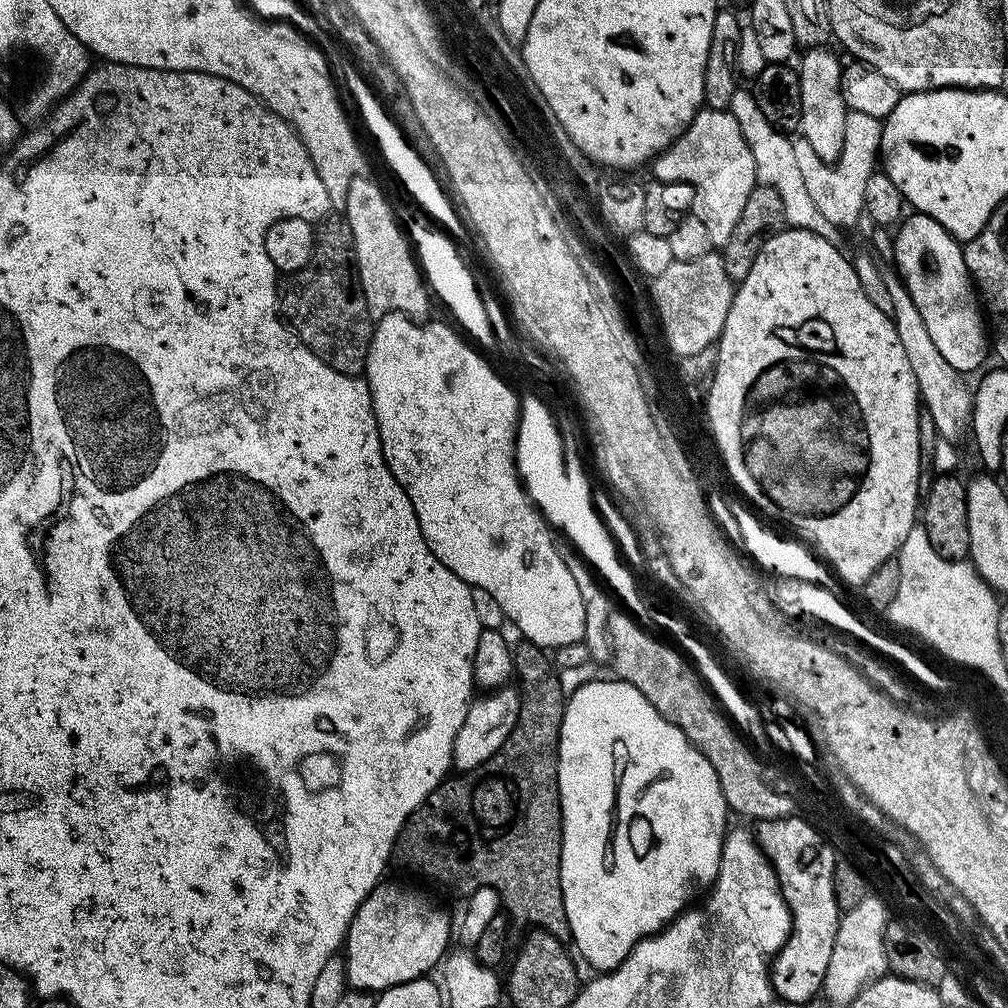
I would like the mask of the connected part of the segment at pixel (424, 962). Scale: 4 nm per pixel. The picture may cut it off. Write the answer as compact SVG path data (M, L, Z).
M381 882L377 884L374 891L364 899L362 903L358 906L358 910L354 913L351 913L350 919L346 924L346 935L344 937L344 943L342 945L342 955L345 961L345 972L348 975L348 988L357 991L371 992L373 994L379 994L387 990L387 988L393 988L398 986L402 982L410 982L411 980L418 980L429 975L428 972L440 959L445 956L449 951L448 948L448 939L453 939L454 936L454 924L451 924L448 921L448 916L440 908L435 908L426 897L423 896L420 892L415 892L412 888L403 888L400 884L387 884L387 882Z

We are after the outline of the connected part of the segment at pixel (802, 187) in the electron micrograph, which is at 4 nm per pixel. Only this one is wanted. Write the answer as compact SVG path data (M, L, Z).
M738 88L736 90L734 97L731 98L731 106L728 111L738 122L739 129L742 130L743 137L746 138L747 145L751 148L757 183L770 186L778 192L778 196L782 199L785 225L810 230L811 233L826 238L835 248L841 249L844 246L843 236L845 235L839 227L830 223L821 214L818 206L811 199L810 193L807 192L806 182L803 181L803 175L799 170L798 158L801 153L789 141L791 139L785 133L780 133L776 128L770 126L758 109L757 100L749 89Z

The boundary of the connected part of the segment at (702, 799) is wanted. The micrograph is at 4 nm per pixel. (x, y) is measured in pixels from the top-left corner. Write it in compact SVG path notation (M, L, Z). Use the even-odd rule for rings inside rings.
M594 678L586 686L582 686L574 695L567 697L564 709L564 721L560 731L560 761L558 762L558 786L560 787L560 813L564 823L564 837L562 838L562 894L566 906L566 918L570 922L572 931L571 943L576 944L575 951L584 955L584 960L597 973L612 971L624 961L634 950L639 940L645 940L660 932L671 920L675 920L681 912L693 903L695 896L703 897L711 889L718 878L724 833L729 827L730 809L726 798L722 794L722 786L718 774L714 774L714 766L706 762L702 753L691 744L682 734L678 726L674 726L646 698L633 684L627 684L619 678L600 680Z

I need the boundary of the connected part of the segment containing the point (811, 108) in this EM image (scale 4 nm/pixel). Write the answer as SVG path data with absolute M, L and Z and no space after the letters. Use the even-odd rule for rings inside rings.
M827 47L807 49L799 57L798 71L800 89L802 90L802 118L800 119L799 135L804 135L807 151L822 158L826 164L835 164L842 154L842 144L846 135L846 118L848 107L842 98L842 60Z

